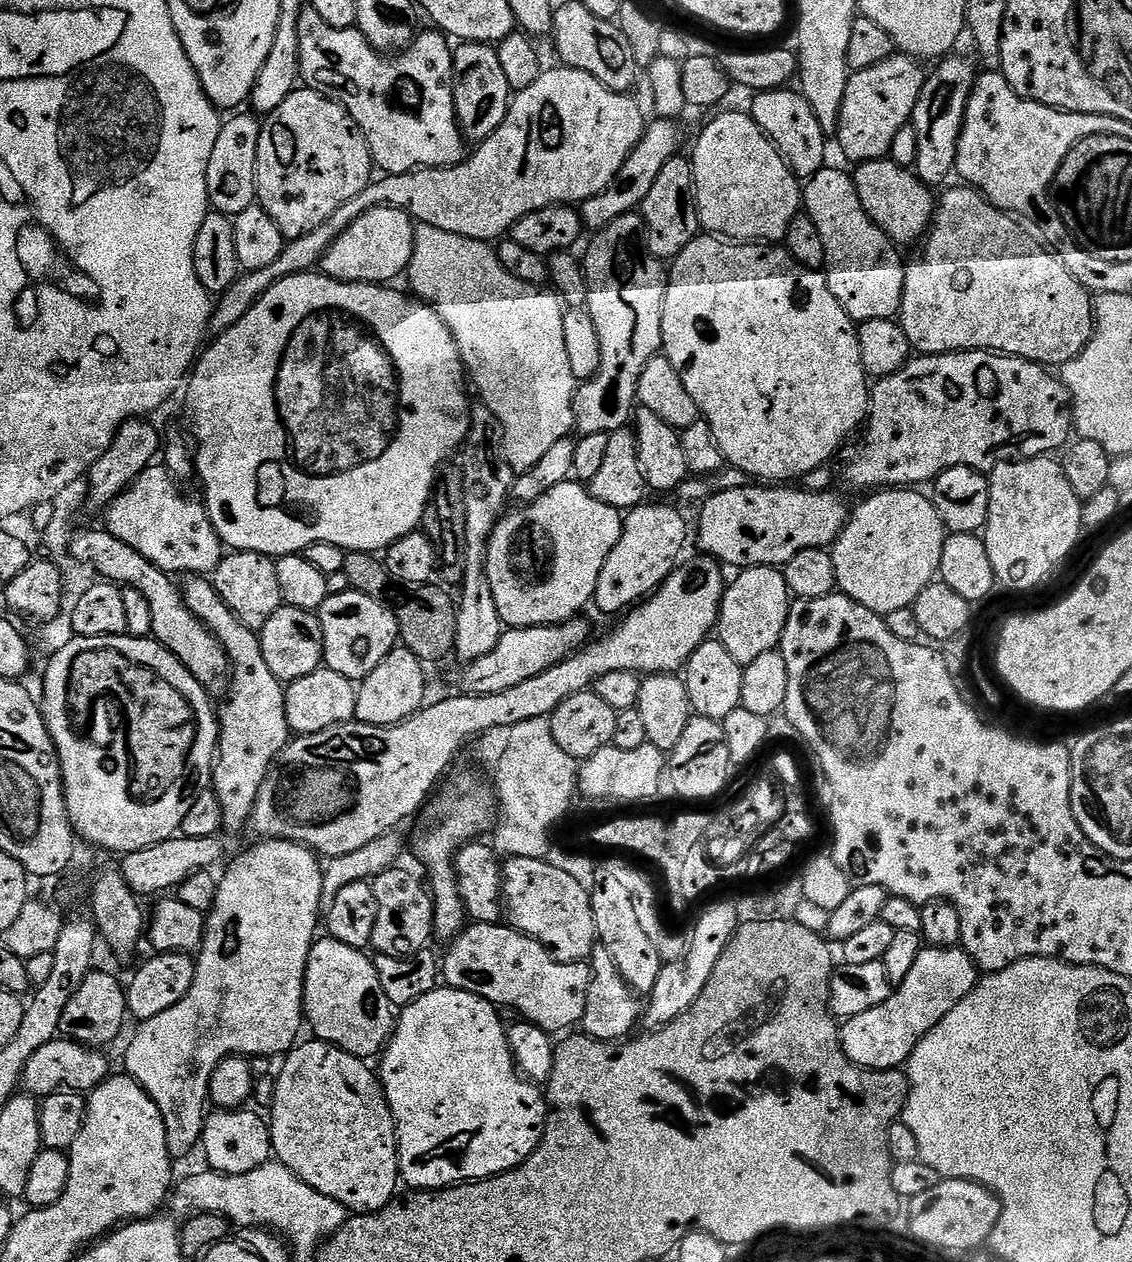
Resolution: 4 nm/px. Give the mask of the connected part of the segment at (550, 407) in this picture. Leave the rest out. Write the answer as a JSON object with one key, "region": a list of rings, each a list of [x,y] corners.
{"region":[[[416,224],[415,230],[414,250],[406,273],[406,281],[412,287],[411,295],[433,308],[438,318],[446,322],[460,351],[471,387],[474,392],[476,387],[479,399],[502,426],[506,462],[513,473],[528,472],[542,462],[554,442],[569,439],[576,426],[574,402],[578,381],[570,371],[566,338],[562,334],[565,305],[555,291],[514,278],[496,257],[496,248],[491,243],[455,236],[446,230],[438,230],[438,226]]]}

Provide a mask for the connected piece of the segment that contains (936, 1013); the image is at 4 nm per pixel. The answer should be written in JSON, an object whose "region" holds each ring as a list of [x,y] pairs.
{"region":[[[921,947],[918,962],[914,962],[902,983],[895,985],[892,996],[886,998],[882,1006],[874,1006],[874,1010],[866,1010],[866,1014],[849,1016],[843,1021],[840,1041],[846,1058],[859,1068],[875,1072],[907,1065],[918,1042],[930,1034],[930,1030],[934,1030],[934,1026],[938,1026],[938,1022],[942,1022],[942,1018],[946,1018],[966,994],[972,992],[977,979],[977,966],[963,947]]]}

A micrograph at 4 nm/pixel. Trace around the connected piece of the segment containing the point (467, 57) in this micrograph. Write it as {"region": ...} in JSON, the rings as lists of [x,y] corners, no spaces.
{"region":[[[473,40],[455,45],[452,53],[452,89],[460,132],[469,145],[478,146],[490,138],[498,126],[502,126],[502,118],[506,118],[508,105],[514,95],[510,82],[506,82],[506,73],[498,63],[498,54],[493,45],[479,44]]]}

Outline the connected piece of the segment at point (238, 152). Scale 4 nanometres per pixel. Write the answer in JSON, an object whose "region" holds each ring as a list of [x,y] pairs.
{"region":[[[237,111],[220,125],[218,142],[210,153],[210,166],[206,166],[206,190],[208,203],[223,216],[235,218],[252,204],[256,203],[254,186],[254,165],[258,163],[258,138],[261,121],[251,111]]]}

